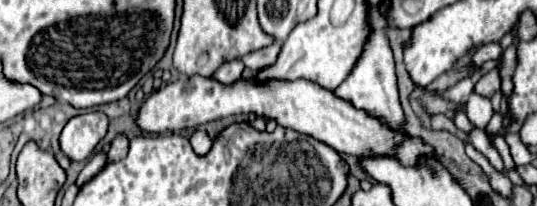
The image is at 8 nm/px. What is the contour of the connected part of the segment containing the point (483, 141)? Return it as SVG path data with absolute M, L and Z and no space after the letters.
M474 129L474 131L468 135L468 139L470 139L470 143L474 145L474 149L480 151L480 153L492 163L492 167L494 167L496 171L506 173L504 161L502 161L502 157L500 157L498 149L494 147L494 143L490 141L490 137L484 133L484 129Z

